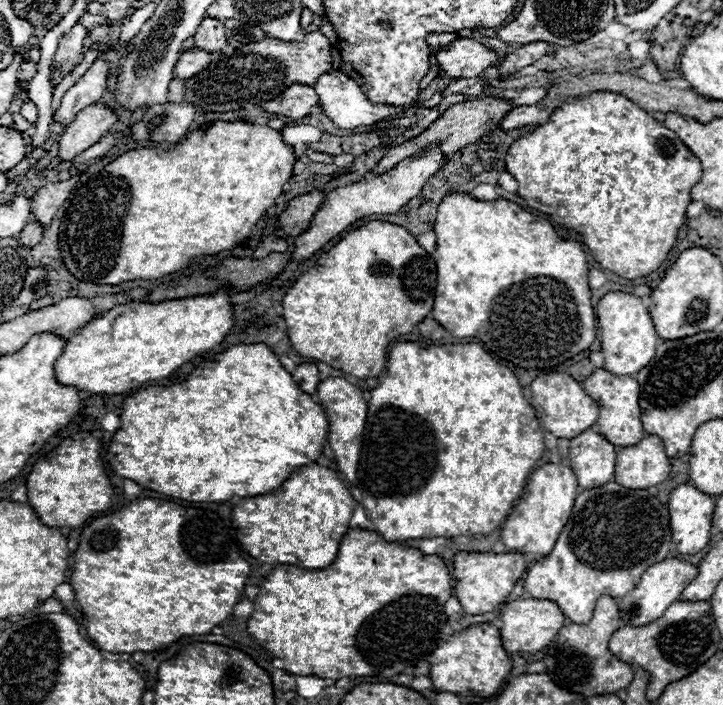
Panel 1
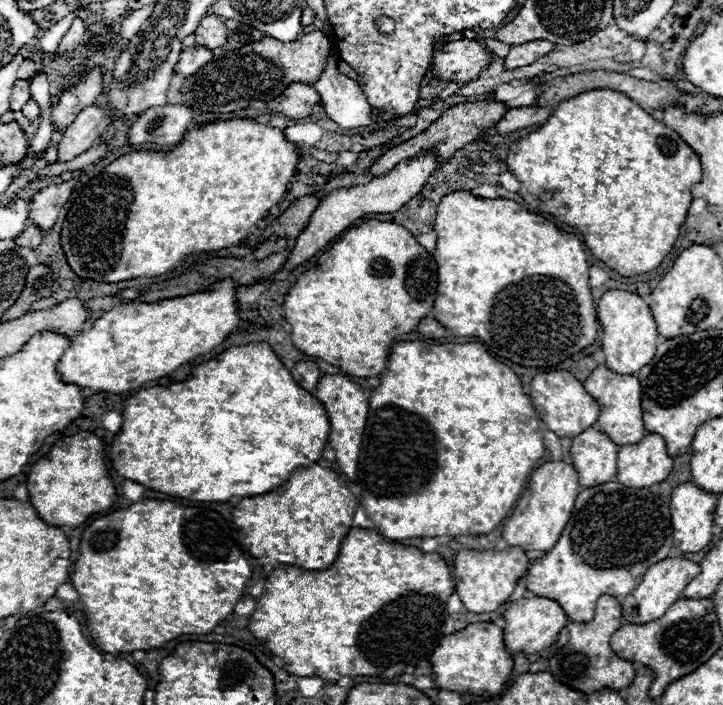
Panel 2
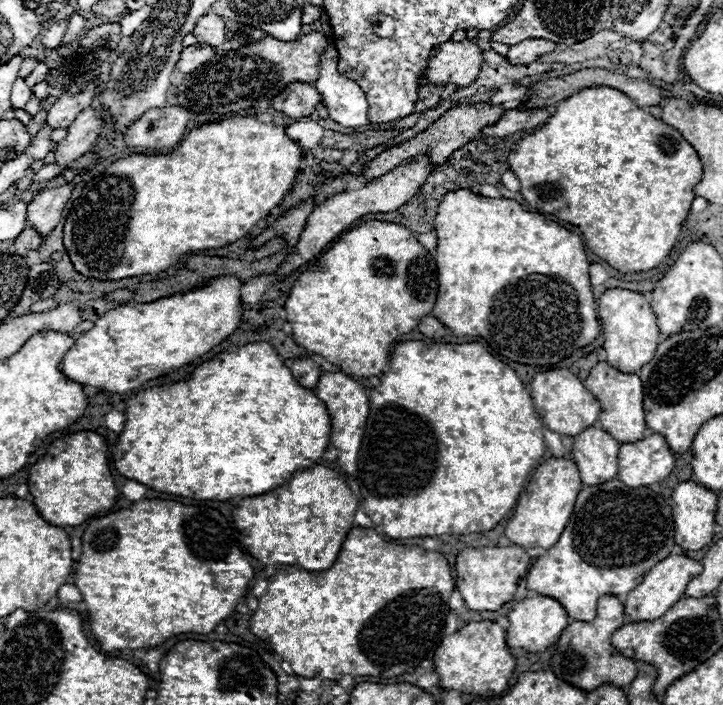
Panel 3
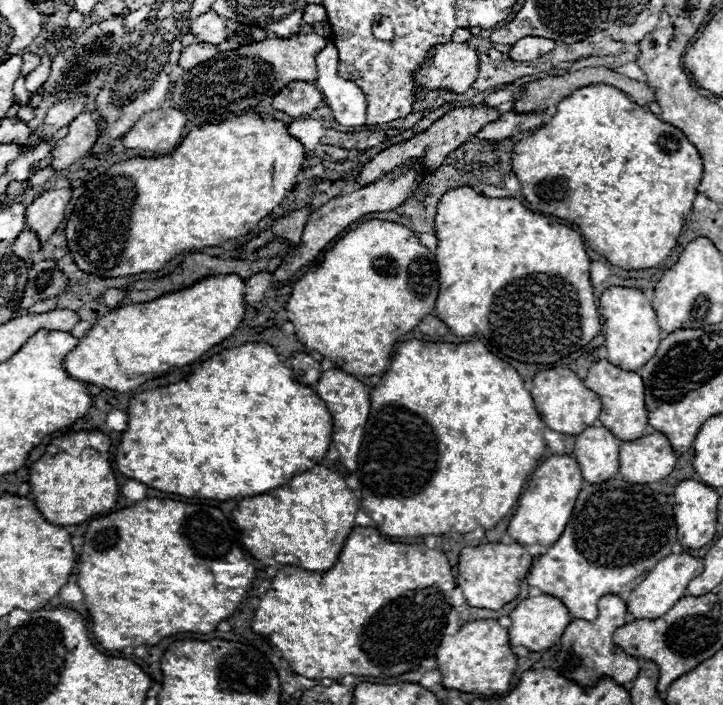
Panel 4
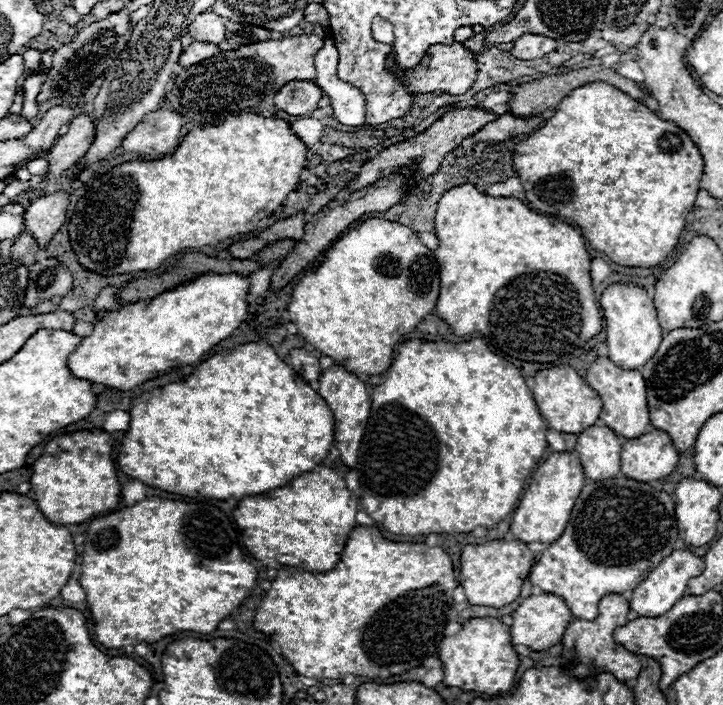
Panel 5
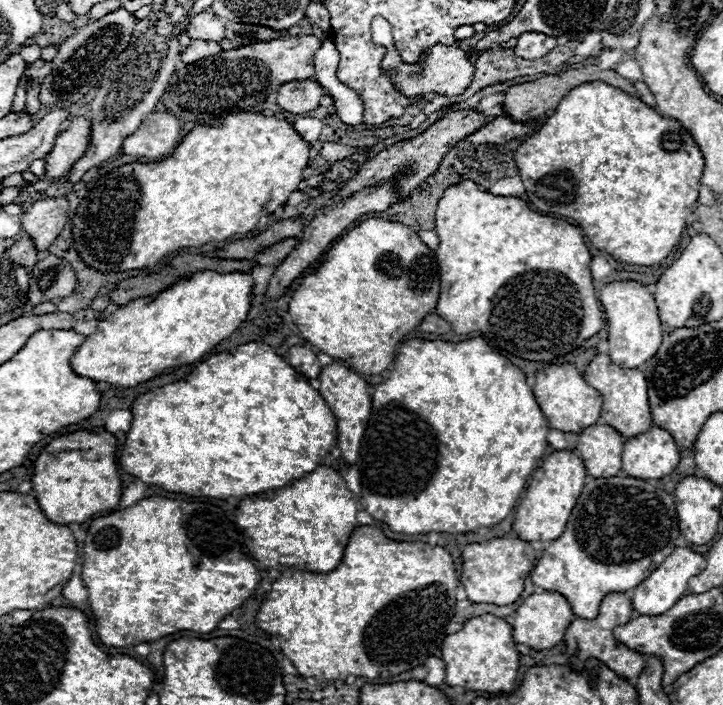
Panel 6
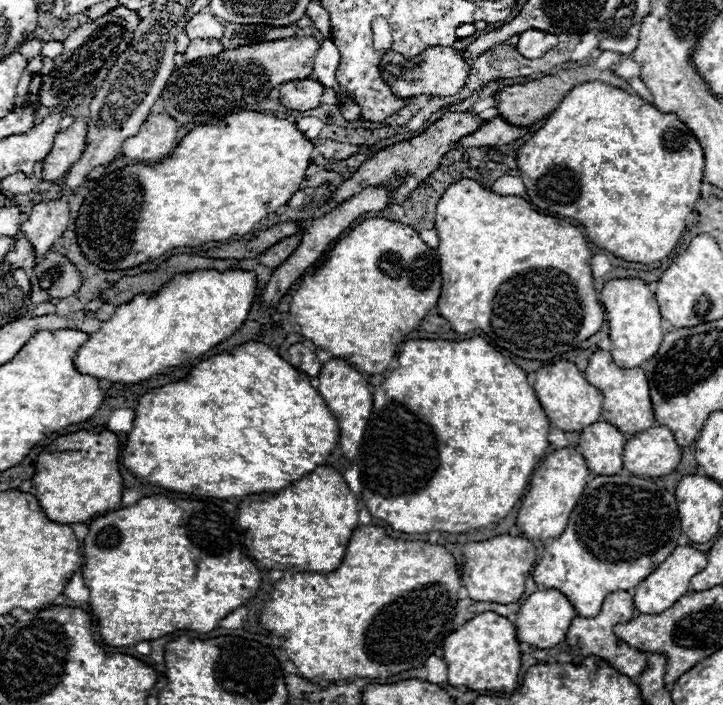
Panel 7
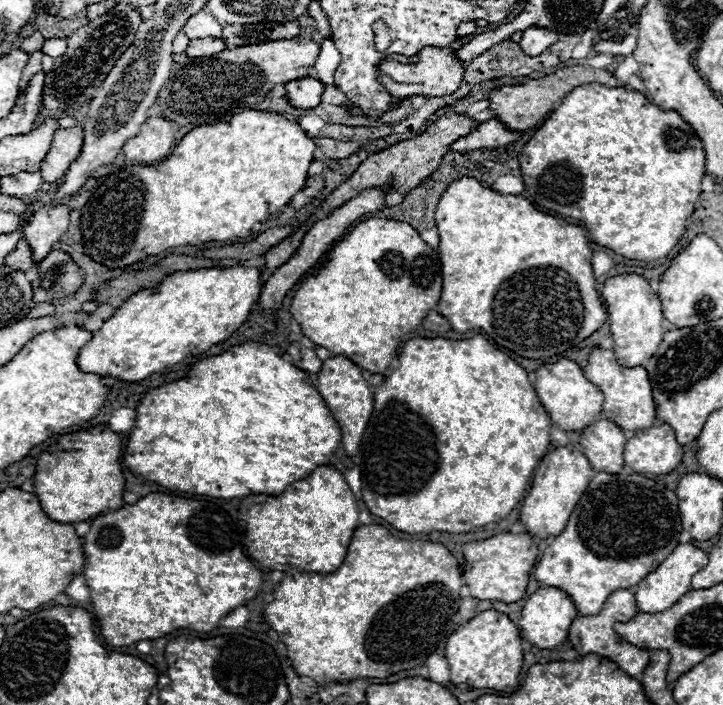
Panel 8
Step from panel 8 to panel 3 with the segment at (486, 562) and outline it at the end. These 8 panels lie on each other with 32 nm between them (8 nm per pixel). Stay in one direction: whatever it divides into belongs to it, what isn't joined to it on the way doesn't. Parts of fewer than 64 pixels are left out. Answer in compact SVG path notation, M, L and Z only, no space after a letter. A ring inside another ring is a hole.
M486 546L486 548L464 548L456 556L456 588L470 610L498 610L502 604L510 602L518 580L528 574L530 556L520 546Z

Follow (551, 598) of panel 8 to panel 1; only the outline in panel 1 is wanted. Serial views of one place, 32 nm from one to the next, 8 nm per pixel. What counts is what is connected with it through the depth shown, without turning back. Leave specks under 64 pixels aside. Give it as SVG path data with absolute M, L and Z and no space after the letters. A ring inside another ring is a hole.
M534 598L512 600L512 602L504 604L504 608L500 610L500 620L502 620L502 628L500 628L502 644L504 644L506 652L512 652L512 654L542 650L544 646L548 646L554 640L558 630L566 624L566 618L564 618L562 610L558 610L554 602L534 600Z

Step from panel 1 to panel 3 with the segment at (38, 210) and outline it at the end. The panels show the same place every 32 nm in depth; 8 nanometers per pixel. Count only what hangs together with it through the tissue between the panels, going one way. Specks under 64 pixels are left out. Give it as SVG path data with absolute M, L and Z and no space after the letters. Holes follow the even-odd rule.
M74 182L56 186L56 188L44 188L28 204L28 224L32 228L38 228L42 238L48 236L54 230L54 226L58 224L60 212L64 210L66 202L70 200L72 190L74 190Z

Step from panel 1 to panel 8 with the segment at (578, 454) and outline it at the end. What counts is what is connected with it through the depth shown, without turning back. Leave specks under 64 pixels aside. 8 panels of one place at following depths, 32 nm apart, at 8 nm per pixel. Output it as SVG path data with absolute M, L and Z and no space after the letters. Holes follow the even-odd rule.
M598 420L582 432L580 446L596 472L616 474L624 466L626 440L628 436L616 424Z

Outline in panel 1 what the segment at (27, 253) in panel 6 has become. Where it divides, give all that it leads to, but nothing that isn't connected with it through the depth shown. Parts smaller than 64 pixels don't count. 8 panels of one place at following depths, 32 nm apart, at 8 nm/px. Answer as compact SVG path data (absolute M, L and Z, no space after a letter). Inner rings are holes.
M32 220L30 224L26 224L26 228L20 232L20 244L32 248L34 244L38 244L38 240L42 240L42 230L44 226L40 226L36 220Z

